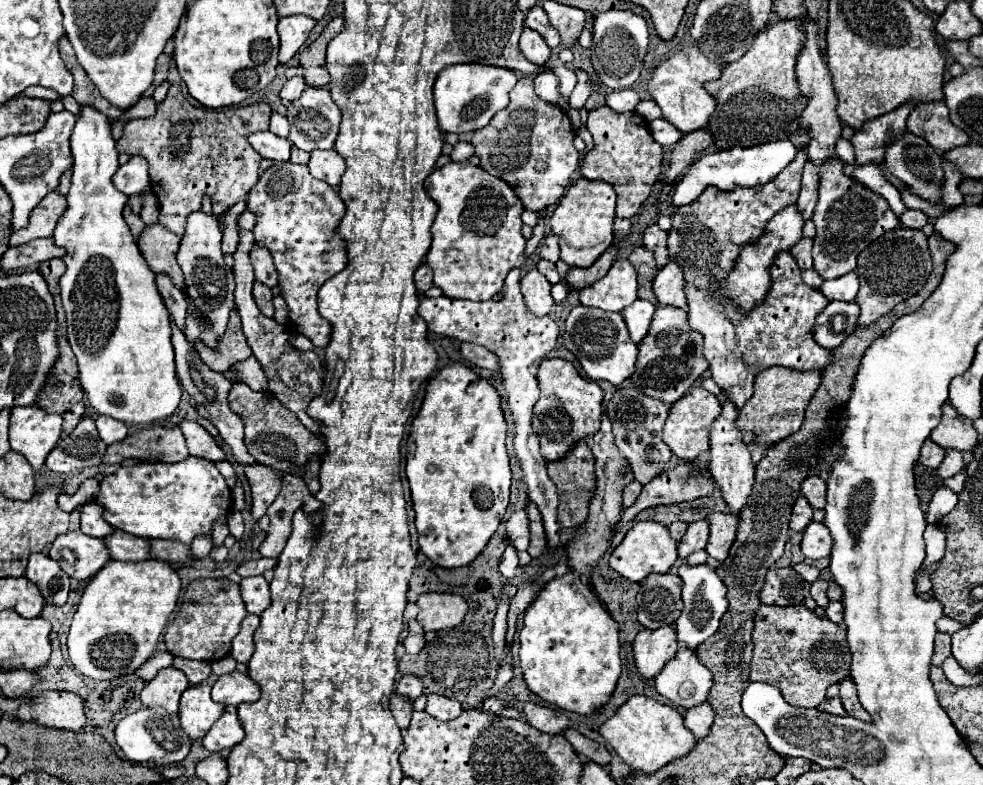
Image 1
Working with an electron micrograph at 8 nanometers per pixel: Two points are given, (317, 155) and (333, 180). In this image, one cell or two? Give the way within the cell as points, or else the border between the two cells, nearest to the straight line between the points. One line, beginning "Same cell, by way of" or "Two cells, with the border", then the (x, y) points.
Same cell, by way of (326, 166), (333, 178)

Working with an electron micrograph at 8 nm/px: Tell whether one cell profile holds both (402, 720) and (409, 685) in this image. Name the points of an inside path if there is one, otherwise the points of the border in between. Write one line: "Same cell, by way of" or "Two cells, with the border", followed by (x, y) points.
Two cells, with the border (395, 693), (398, 693), (400, 696), (403, 696), (404, 698), (413, 701)

